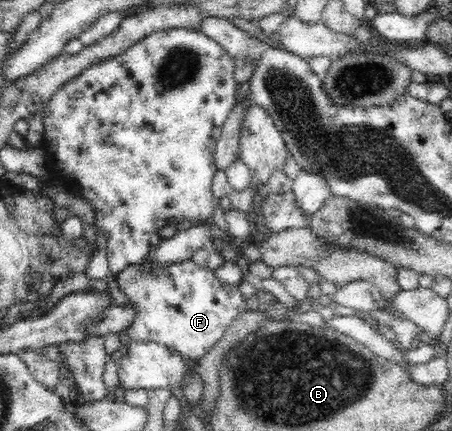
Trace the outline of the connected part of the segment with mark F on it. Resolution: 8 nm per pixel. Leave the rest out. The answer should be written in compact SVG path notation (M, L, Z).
M185 259L163 265L158 269L142 270L135 275L134 267L127 267L115 275L117 286L130 298L136 308L136 318L127 328L130 342L153 342L175 351L191 360L201 359L227 332L231 322L247 311L247 299L243 298L239 287L223 284L214 275L213 270L199 266L193 259Z

